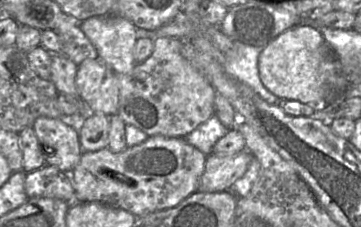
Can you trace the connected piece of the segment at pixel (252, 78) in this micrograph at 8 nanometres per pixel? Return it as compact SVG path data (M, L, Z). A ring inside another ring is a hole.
M233 41L231 49L224 53L224 70L228 76L250 86L269 104L280 106L280 102L287 99L271 93L259 77L258 59L263 48Z

